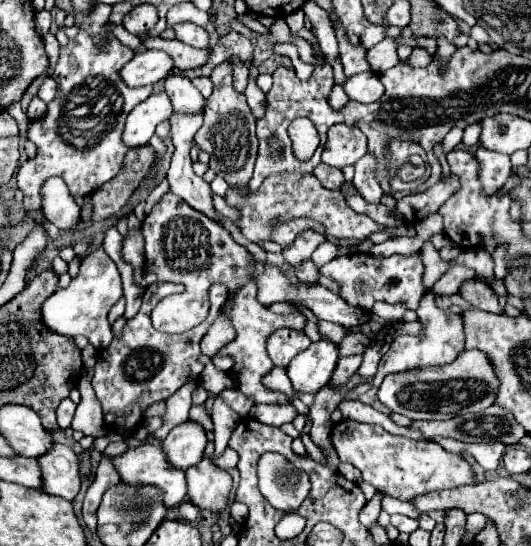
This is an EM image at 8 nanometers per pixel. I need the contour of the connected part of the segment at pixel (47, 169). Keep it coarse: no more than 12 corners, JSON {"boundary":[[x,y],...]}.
{"boundary":[[81,31],[59,51],[57,97],[31,121],[17,169],[25,209],[61,177],[73,197],[113,179],[131,109],[153,93]]}

